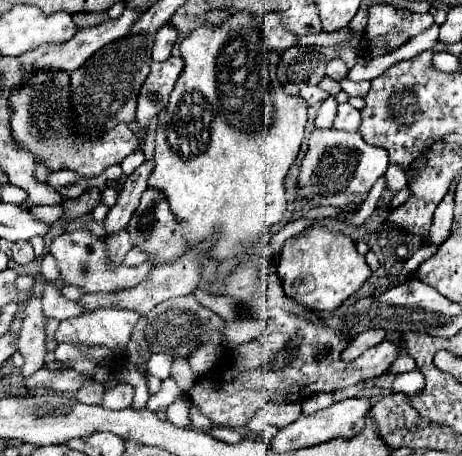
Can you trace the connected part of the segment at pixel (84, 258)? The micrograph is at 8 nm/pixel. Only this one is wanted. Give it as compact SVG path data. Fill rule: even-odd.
M84 230L64 232L64 234L54 236L54 240L50 244L50 254L56 258L62 278L72 286L84 288L86 292L114 292L114 290L122 290L122 288L132 288L132 286L140 284L148 276L148 272L154 268L154 264L150 264L150 262L144 262L136 268L128 268L124 264L108 268L106 266L106 248L104 248L102 238L96 238Z

